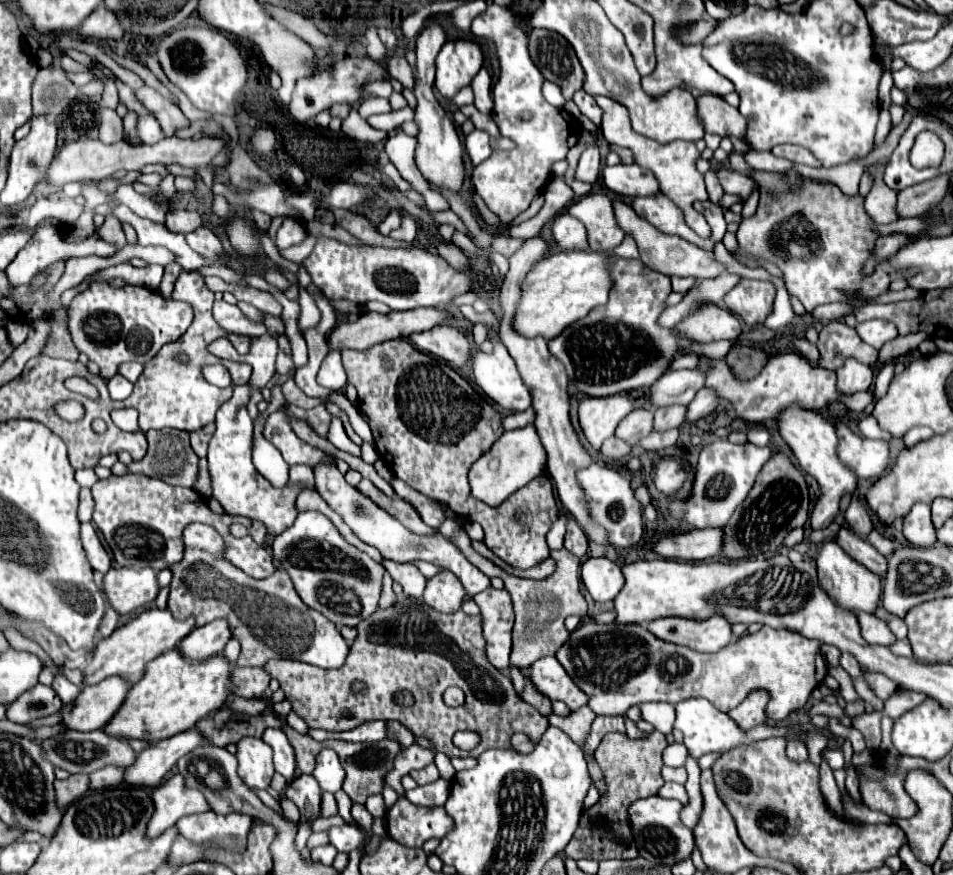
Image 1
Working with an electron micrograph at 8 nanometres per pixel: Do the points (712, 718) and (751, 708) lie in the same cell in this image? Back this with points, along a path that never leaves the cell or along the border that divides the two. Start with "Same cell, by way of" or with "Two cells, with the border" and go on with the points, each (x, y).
Two cells, with the border (728, 714), (731, 718), (733, 718), (735, 724), (739, 725), (739, 728), (745, 730), (757, 727), (758, 725), (765, 725), (769, 722)

